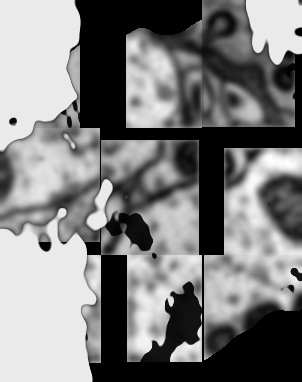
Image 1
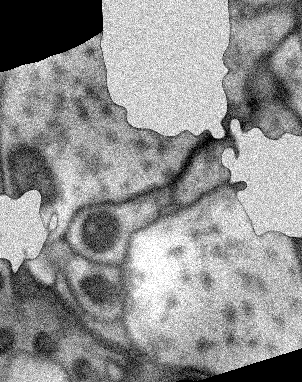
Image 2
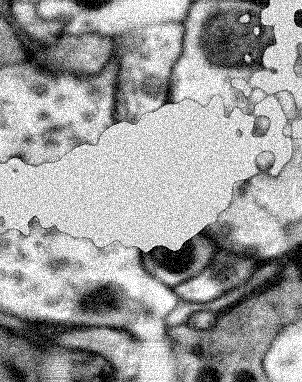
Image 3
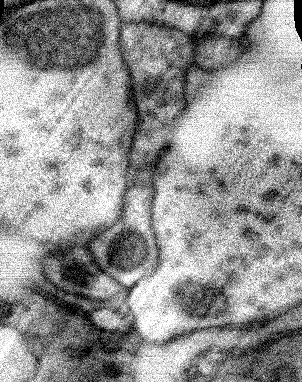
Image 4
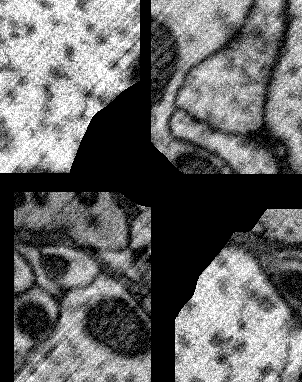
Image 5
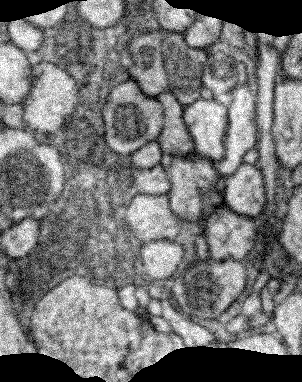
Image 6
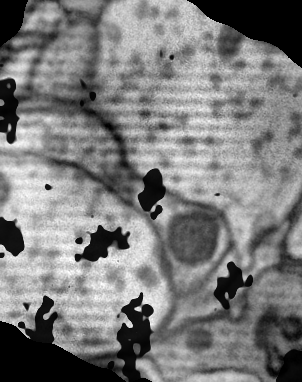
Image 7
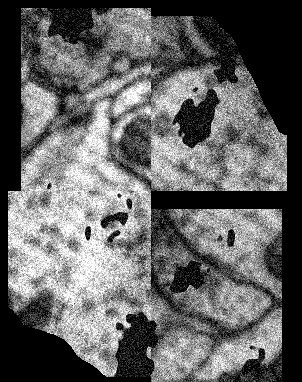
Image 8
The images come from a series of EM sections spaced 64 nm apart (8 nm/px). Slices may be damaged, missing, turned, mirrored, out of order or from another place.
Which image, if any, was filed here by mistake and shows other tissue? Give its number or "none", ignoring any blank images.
6

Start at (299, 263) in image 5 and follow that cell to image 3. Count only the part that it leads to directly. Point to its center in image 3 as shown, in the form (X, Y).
(228, 270)

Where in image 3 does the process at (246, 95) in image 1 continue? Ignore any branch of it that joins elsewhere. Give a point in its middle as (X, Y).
(202, 321)

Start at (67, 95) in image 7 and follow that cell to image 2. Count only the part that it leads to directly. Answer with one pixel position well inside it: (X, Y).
(263, 87)

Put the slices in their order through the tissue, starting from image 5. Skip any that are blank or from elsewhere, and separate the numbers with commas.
5, 1, 2, 4, 3, 8, 7

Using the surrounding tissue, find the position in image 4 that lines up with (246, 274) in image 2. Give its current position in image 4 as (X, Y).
(43, 124)

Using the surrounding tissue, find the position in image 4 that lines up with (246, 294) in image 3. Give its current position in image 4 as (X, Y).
(55, 294)

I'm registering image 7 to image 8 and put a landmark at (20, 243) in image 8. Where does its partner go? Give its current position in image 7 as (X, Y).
(266, 95)

